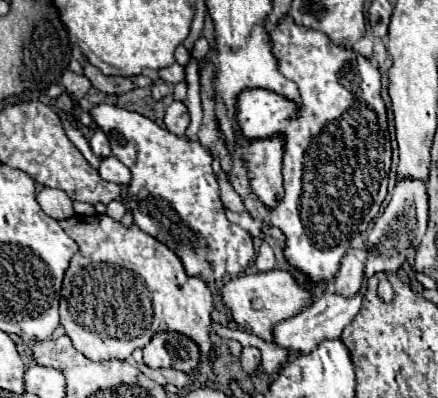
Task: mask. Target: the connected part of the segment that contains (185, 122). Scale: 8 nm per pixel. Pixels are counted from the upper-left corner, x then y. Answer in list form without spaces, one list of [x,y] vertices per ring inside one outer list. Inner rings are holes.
[[[173,102],[165,112],[165,126],[169,132],[183,136],[189,126],[189,110],[183,102]]]

